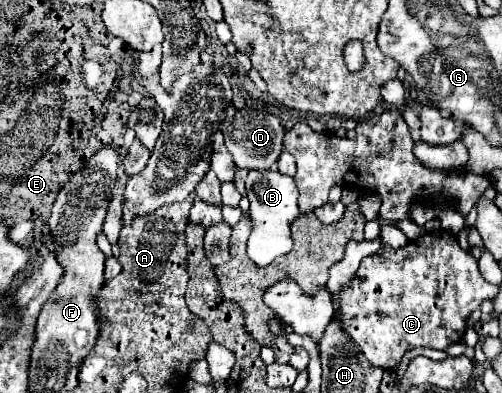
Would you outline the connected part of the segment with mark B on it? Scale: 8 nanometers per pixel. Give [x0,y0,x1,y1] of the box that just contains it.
[245,171,299,265]

